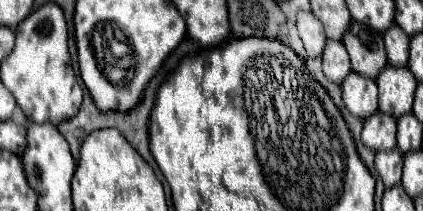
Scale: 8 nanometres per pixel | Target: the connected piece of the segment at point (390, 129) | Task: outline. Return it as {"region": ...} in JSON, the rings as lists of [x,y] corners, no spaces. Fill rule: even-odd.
{"region":[[[373,114],[371,118],[365,120],[363,132],[361,132],[361,140],[367,148],[379,152],[379,150],[393,150],[397,144],[395,138],[397,132],[397,122],[395,118],[391,118],[389,114]]]}

